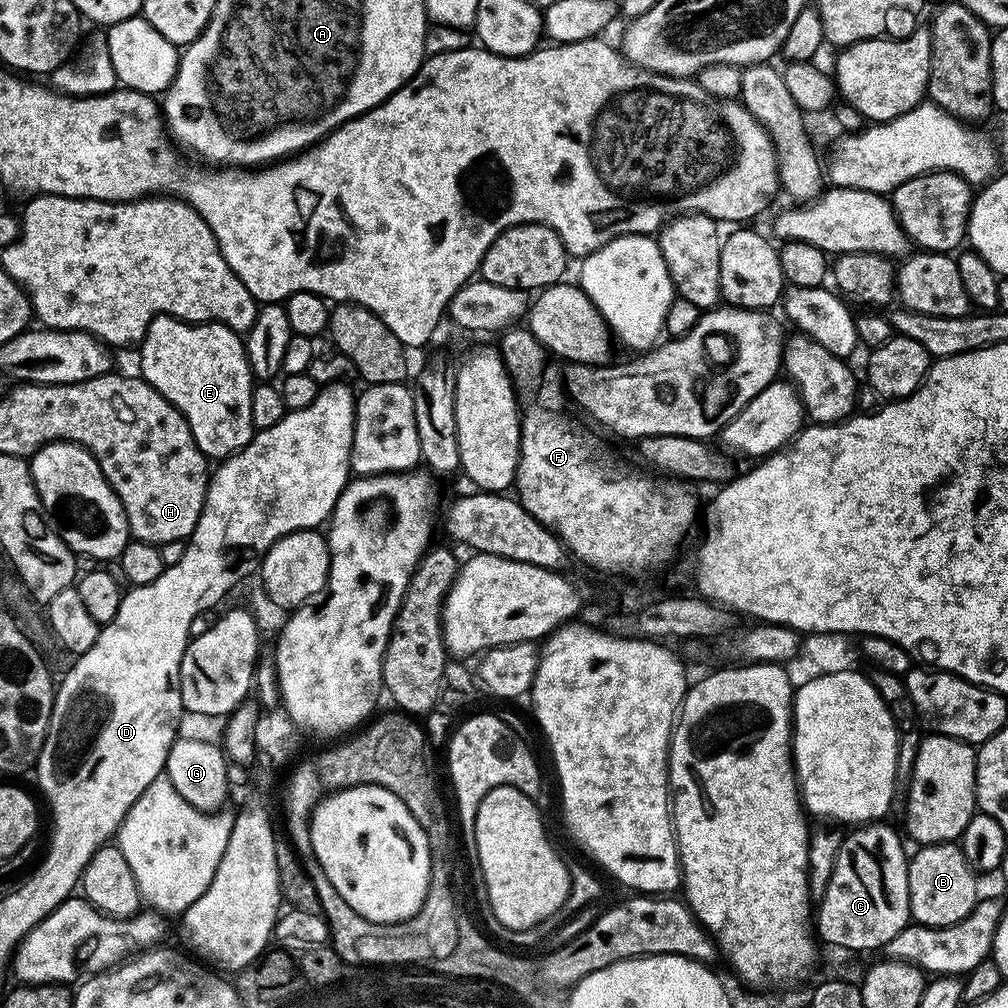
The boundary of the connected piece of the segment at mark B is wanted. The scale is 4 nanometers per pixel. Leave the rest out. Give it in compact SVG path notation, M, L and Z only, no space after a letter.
M959 843L929 844L908 861L908 911L911 919L926 927L948 927L961 922L978 901L977 873L966 862Z

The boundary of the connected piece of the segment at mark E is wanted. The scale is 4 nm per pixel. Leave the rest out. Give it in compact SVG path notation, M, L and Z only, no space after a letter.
M161 314L150 322L148 333L144 335L138 351L140 351L139 375L184 415L194 434L194 442L198 442L205 456L227 458L252 441L254 429L250 418L250 398L254 377L252 367L248 364L248 349L241 333L224 324L215 322L193 324L187 320L178 320L174 316Z

